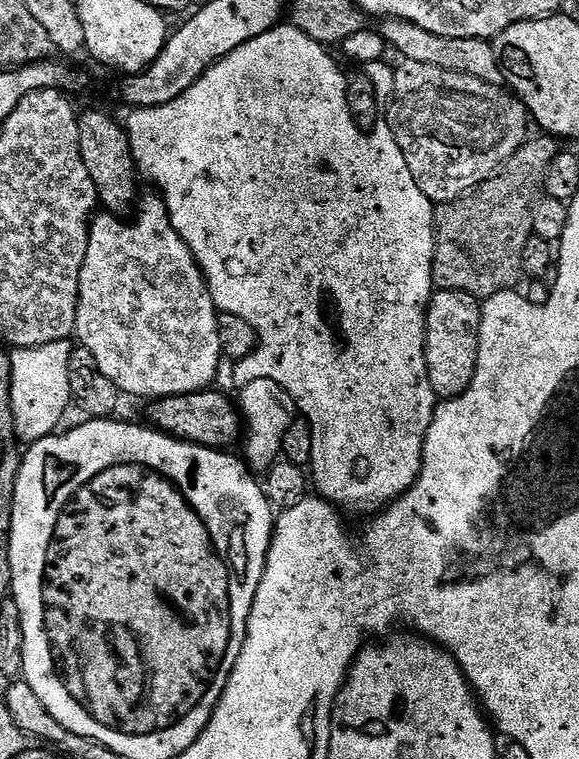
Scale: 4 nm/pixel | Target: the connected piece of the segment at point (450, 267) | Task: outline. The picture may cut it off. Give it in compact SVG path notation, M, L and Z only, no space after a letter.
M536 135L525 140L496 175L482 181L467 196L462 196L450 204L439 205L435 209L436 253L432 259L432 283L437 289L453 288L477 298L487 298L515 289L516 283L522 280L522 246L526 246L532 236L534 206L543 193L546 170L550 162L554 162L556 155L562 151L557 137Z

